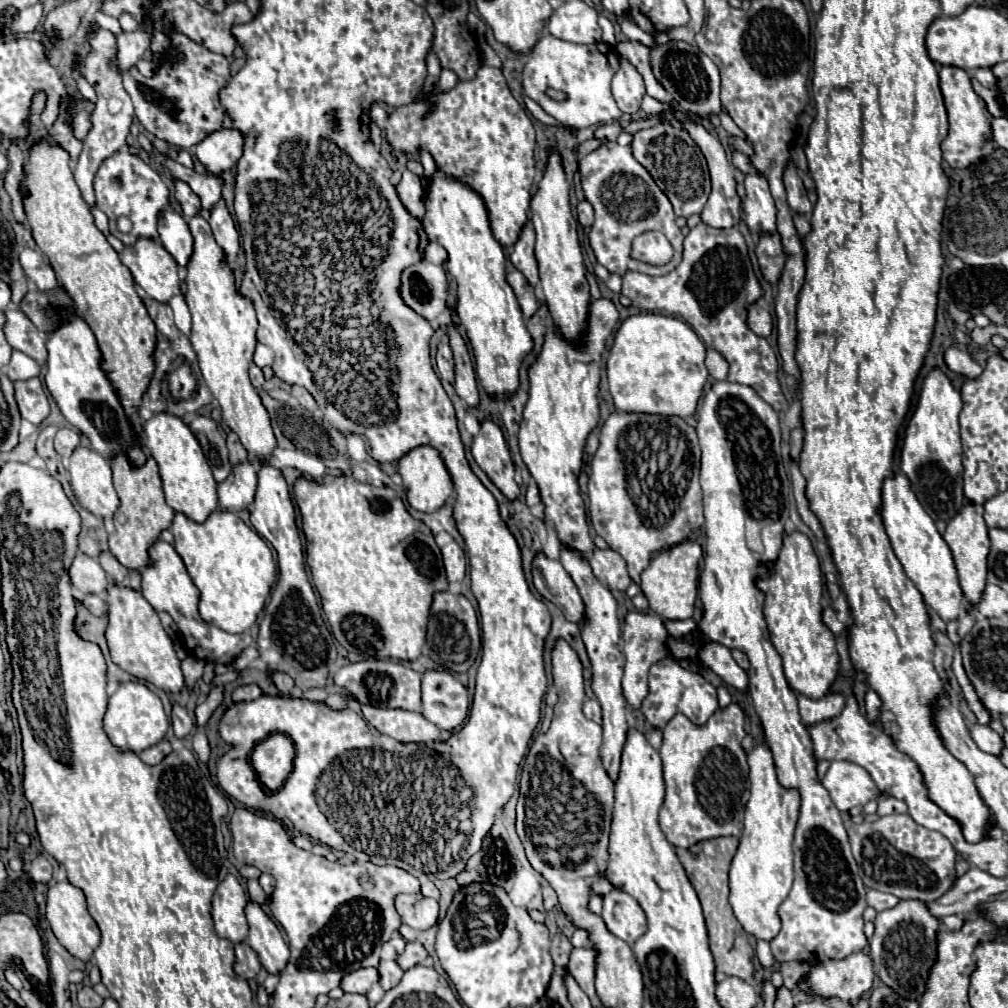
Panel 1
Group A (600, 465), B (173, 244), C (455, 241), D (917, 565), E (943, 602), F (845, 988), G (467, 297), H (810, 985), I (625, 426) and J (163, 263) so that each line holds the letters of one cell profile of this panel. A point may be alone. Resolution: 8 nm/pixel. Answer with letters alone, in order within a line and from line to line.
A I
B
C G
D E
F H
J

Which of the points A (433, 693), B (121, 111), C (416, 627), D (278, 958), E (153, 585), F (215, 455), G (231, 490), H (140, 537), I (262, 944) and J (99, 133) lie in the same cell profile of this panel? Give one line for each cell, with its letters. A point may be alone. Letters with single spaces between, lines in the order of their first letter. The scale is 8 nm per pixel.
A
B J
C
D I
E
F
G
H

